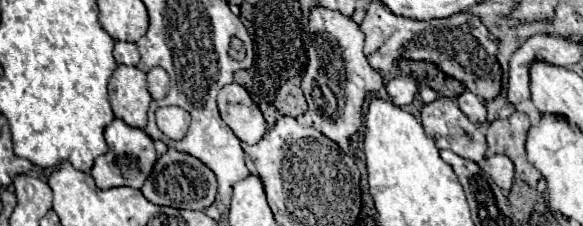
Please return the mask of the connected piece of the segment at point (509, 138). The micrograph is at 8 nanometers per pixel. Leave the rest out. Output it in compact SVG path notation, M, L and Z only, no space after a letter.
M514 112L504 120L494 120L486 132L488 148L496 154L506 154L514 166L516 176L528 186L536 186L542 172L534 168L526 158L526 138L530 130L530 118L524 112Z

